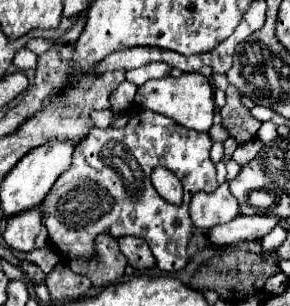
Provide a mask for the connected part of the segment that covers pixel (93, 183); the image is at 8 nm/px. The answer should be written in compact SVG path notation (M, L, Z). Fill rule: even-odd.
M136 110L136 114L130 114L128 124L124 128L92 128L88 138L82 142L80 148L74 150L72 166L56 180L52 190L46 194L42 202L44 210L44 224L50 234L50 242L56 246L58 254L64 260L70 260L74 256L92 256L94 248L94 236L98 234L110 234L110 236L140 236L148 242L150 250L154 252L156 264L164 272L176 272L184 268L188 256L186 256L186 244L192 238L192 220L188 216L188 202L194 192L214 192L218 188L216 182L216 168L210 160L210 148L212 138L208 132L194 132L188 128L182 128L178 122L170 120L168 116L162 116L152 110ZM156 166L164 166L176 174L176 178L184 186L184 202L180 206L166 202L152 184L152 170Z

